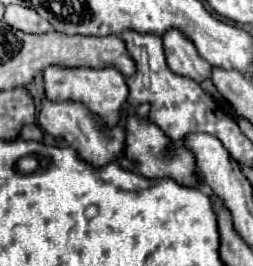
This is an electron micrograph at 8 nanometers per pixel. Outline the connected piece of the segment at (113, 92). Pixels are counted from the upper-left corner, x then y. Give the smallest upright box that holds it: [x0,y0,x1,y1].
[44,66,128,126]

